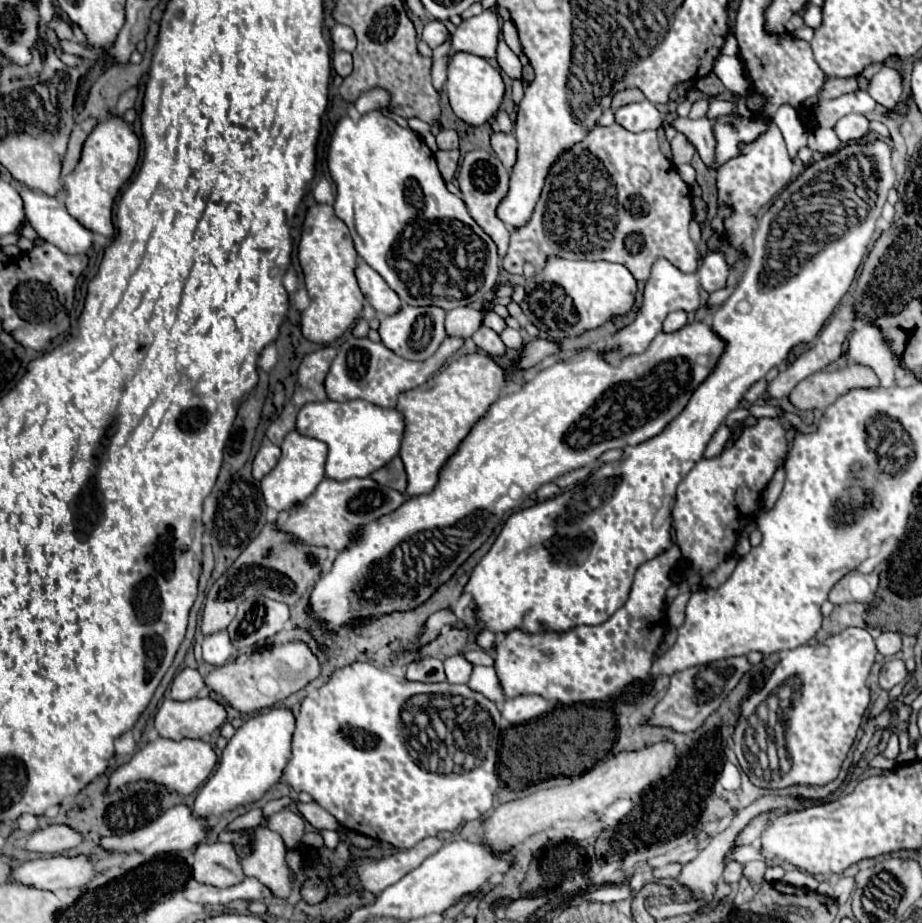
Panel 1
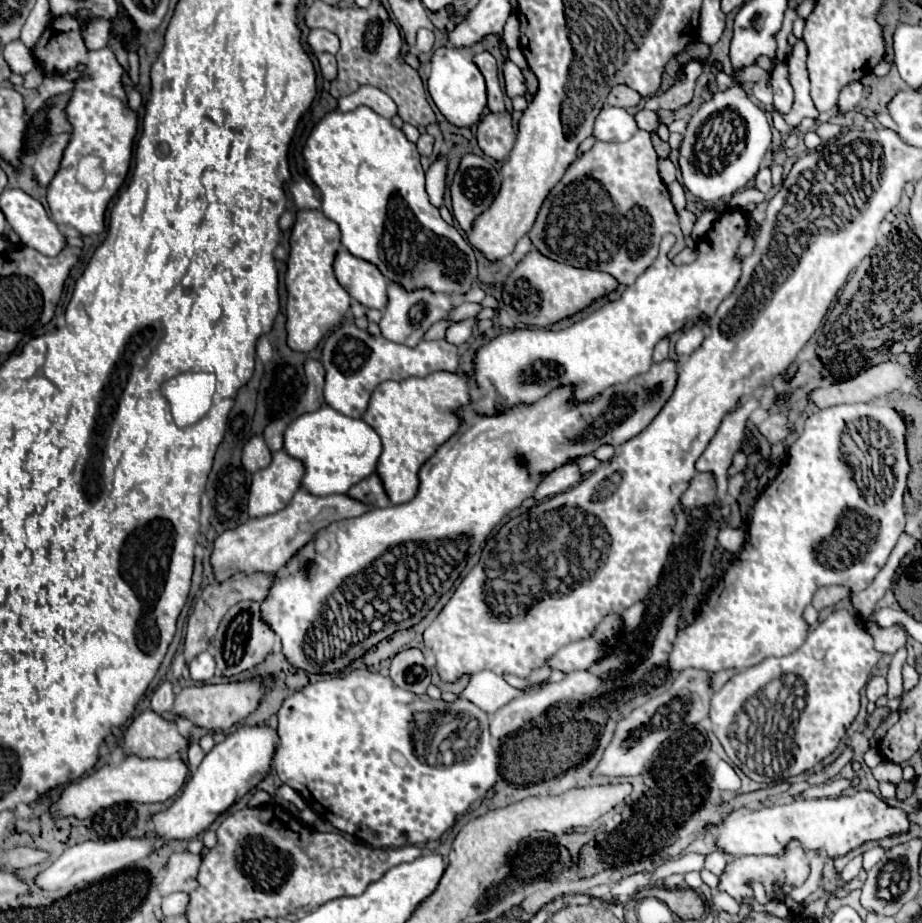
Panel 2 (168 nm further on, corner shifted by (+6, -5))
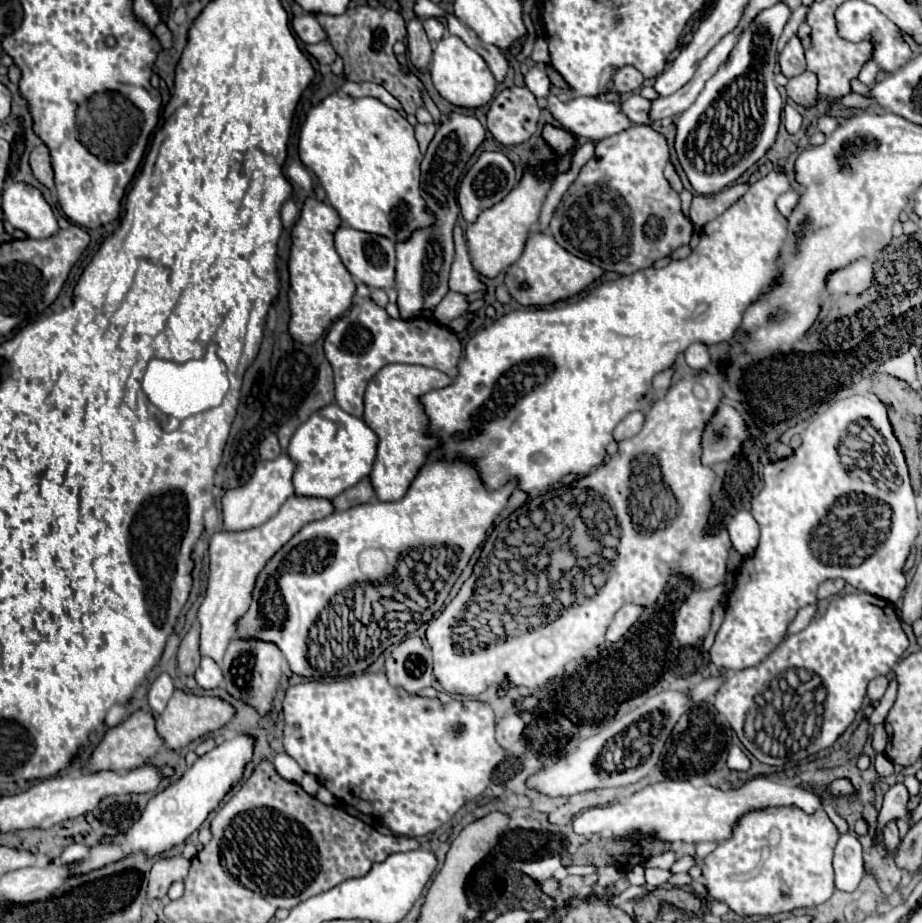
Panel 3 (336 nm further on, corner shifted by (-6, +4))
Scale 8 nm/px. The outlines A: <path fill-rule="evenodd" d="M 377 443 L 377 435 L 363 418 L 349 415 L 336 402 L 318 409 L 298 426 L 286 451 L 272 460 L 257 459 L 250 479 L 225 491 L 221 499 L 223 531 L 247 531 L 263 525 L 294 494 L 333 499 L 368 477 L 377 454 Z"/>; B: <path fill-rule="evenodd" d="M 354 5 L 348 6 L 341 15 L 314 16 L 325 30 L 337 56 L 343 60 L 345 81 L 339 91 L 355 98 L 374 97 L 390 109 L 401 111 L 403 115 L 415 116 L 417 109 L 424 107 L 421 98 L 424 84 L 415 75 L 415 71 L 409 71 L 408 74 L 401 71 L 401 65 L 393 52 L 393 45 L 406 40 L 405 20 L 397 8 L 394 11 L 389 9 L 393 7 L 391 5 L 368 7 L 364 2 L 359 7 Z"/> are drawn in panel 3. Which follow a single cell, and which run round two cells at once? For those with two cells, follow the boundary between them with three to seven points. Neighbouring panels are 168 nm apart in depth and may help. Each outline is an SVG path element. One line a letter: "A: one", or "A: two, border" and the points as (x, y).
A: two, border (285, 451), (288, 458), (294, 464), (291, 476), (294, 493)
B: two, border (345, 80), (370, 81), (380, 84), (398, 102), (401, 110)

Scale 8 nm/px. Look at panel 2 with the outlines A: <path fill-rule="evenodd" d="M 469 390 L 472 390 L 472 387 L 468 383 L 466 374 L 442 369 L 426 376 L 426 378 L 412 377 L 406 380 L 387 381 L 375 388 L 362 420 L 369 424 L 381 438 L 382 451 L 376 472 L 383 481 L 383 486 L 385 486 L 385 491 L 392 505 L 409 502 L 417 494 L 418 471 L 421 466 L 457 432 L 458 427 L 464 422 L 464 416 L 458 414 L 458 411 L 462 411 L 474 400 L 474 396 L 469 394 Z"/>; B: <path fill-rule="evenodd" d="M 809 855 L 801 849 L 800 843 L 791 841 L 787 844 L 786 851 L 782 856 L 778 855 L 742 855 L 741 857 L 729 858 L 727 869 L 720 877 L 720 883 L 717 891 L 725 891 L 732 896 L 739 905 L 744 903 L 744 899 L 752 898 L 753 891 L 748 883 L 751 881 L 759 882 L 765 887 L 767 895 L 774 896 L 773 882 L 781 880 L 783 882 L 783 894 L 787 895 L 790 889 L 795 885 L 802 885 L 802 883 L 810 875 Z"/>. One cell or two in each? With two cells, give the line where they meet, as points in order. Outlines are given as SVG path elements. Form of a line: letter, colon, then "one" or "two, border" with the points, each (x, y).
A: one
B: one

